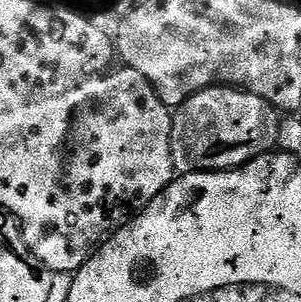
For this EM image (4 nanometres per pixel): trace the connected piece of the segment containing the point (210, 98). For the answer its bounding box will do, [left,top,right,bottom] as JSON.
[171,86,279,175]

